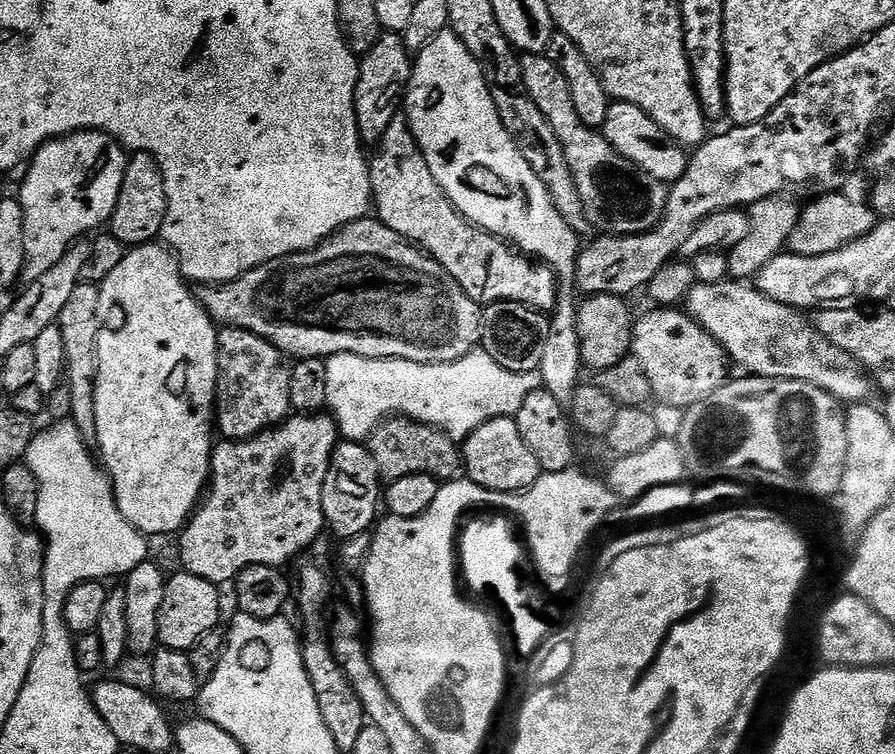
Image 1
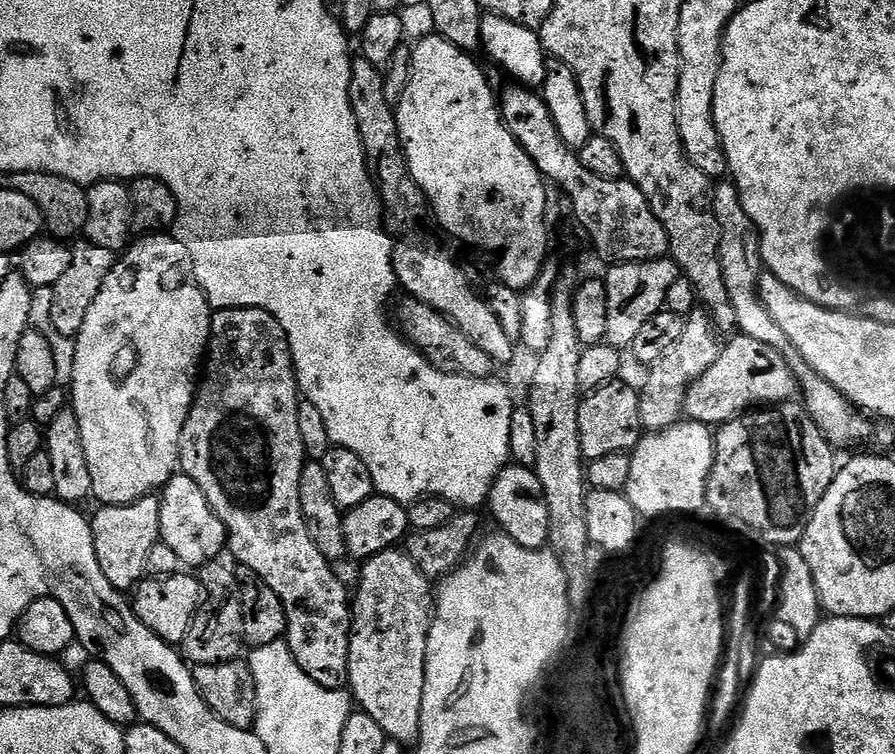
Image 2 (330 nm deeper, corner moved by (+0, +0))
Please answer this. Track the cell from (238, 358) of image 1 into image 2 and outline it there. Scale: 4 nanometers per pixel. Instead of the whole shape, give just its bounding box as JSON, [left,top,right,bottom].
[179,308,352,689]

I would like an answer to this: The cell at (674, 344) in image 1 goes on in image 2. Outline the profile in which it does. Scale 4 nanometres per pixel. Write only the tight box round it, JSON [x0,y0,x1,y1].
[684,334,797,426]

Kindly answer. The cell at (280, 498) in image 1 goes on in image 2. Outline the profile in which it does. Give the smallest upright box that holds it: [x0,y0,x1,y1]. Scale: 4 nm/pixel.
[159,474,228,570]

